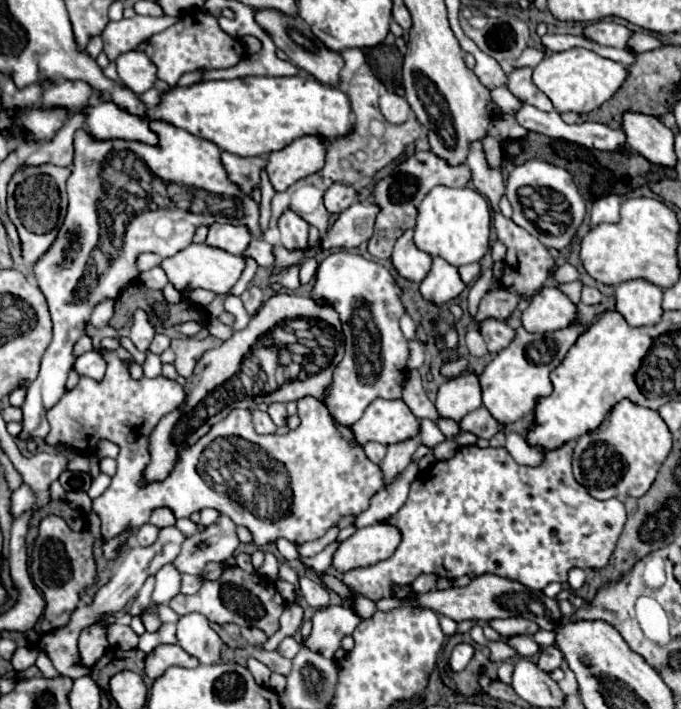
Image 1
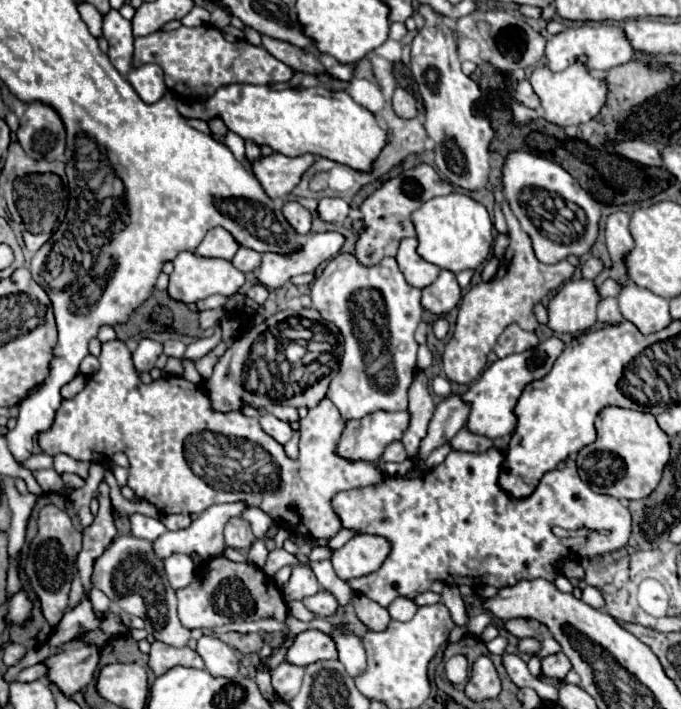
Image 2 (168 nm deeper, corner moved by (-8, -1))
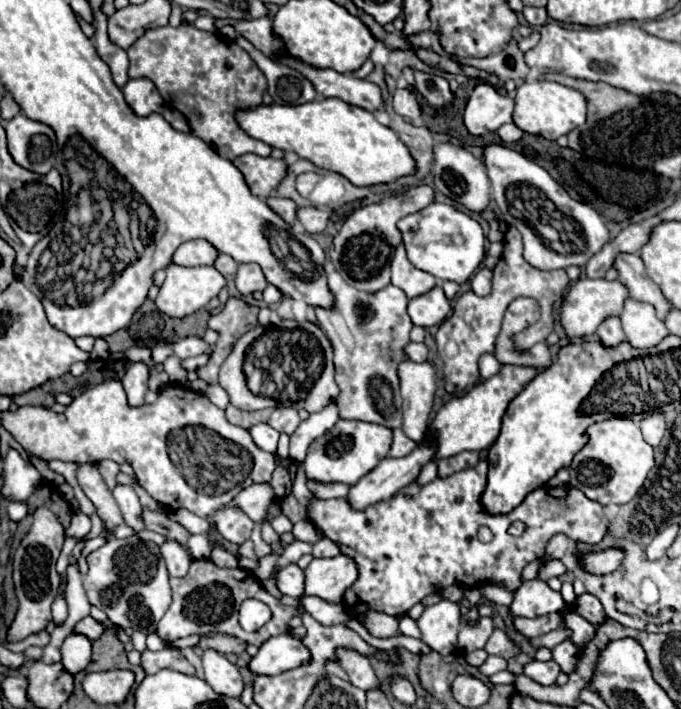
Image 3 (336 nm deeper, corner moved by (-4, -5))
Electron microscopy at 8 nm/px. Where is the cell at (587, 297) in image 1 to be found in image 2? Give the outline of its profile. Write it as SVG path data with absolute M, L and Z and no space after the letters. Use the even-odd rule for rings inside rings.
M603 298L597 308L597 316L599 316L599 322L603 322L603 324L621 324L623 322L623 316L619 312L615 298Z

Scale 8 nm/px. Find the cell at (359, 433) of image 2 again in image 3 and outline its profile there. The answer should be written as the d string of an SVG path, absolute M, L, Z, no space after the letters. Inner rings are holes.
M339 420L327 434L319 436L311 444L305 458L305 474L307 478L319 480L319 482L345 482L353 486L387 456L391 446L391 436L393 436L393 430L381 428L381 424Z

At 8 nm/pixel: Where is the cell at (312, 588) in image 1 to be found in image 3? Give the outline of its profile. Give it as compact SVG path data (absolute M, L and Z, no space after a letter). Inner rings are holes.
M289 564L283 570L279 570L277 586L281 594L287 594L299 600L305 592L305 572L297 564Z

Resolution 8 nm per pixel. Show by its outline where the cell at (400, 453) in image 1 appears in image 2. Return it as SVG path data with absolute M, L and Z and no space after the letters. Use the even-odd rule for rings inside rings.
M417 370L413 376L413 382L409 386L409 416L411 416L411 420L409 420L409 428L405 430L405 434L401 438L409 458L413 458L417 454L419 442L427 432L433 410L435 410L435 404L429 394L429 380L423 370Z

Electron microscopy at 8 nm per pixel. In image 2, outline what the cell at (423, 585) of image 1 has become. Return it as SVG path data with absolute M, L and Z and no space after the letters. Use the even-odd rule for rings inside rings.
M397 598L391 606L389 606L389 614L393 620L399 620L399 622L407 622L415 616L417 612L417 606L413 604L413 600L409 598Z

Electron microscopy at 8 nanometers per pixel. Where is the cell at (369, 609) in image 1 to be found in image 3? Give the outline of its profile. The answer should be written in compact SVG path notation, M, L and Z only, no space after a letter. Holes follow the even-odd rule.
M367 610L361 616L361 624L367 628L367 632L371 636L377 636L377 638L389 638L389 636L397 634L397 618L383 614L383 612L369 612Z

